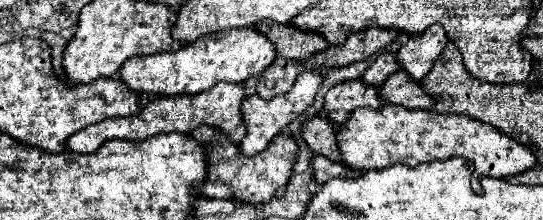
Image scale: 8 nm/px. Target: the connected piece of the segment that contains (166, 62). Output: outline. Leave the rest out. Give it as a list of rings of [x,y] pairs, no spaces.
[[[255,26],[251,28],[231,28],[227,32],[215,32],[211,36],[201,36],[199,40],[183,46],[177,52],[161,52],[149,56],[135,56],[127,60],[119,74],[121,80],[139,94],[199,94],[213,88],[217,82],[245,82],[251,76],[263,74],[277,58],[275,46],[267,42]]]

